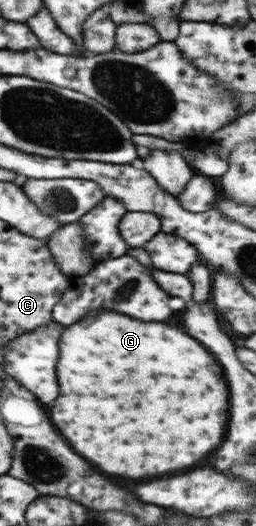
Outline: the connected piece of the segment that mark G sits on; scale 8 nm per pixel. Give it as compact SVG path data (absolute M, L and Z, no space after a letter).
M89 313L61 335L61 357L57 363L57 377L59 377L59 397L55 405L51 407L51 421L53 425L63 433L63 437L71 443L73 449L77 449L79 455L93 461L99 469L111 473L111 475L123 475L131 479L145 479L145 477L161 477L171 475L177 469L189 469L203 459L207 459L223 441L225 429L229 423L229 387L223 375L223 369L217 365L217 361L207 353L199 341L185 335L179 329L167 327L163 323L143 323L133 321L131 317L119 315L119 313Z

